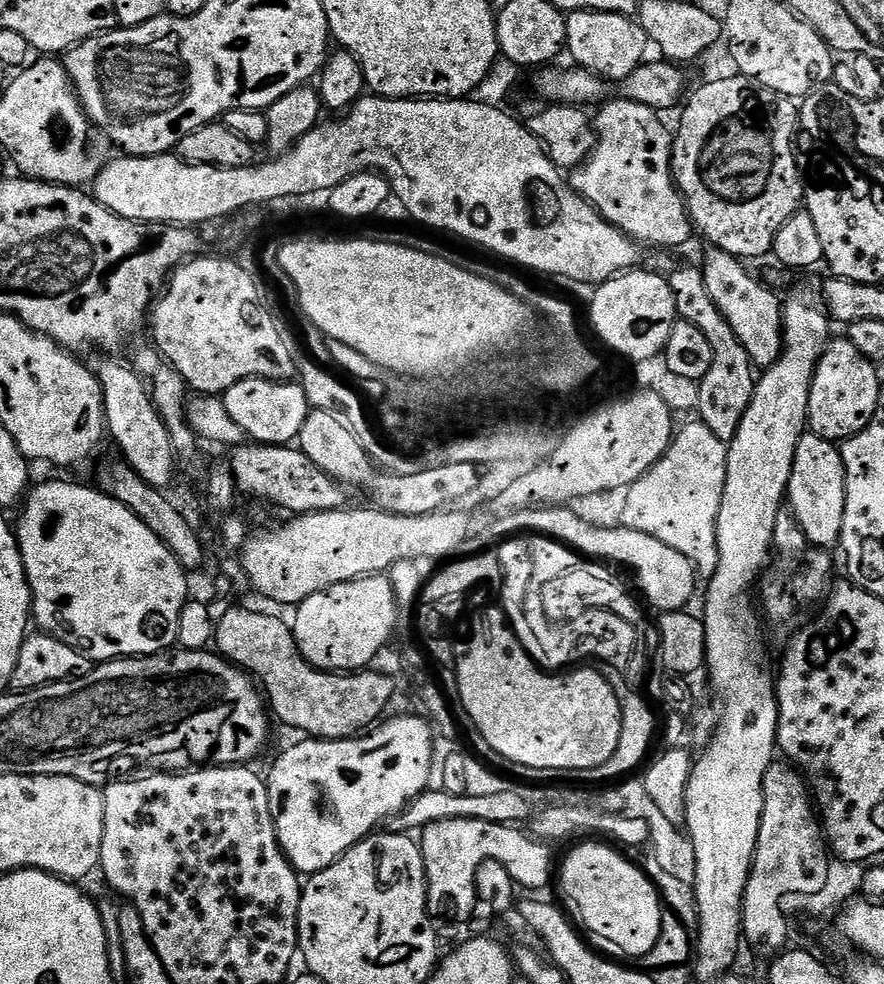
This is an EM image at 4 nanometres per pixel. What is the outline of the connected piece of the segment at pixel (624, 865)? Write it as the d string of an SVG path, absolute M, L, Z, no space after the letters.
M604 844L578 845L560 868L560 884L573 904L571 915L580 919L579 927L604 940L598 947L599 951L612 958L629 956L632 962L636 962L654 950L666 908L655 884L631 859L623 860L615 852L617 849L612 848Z

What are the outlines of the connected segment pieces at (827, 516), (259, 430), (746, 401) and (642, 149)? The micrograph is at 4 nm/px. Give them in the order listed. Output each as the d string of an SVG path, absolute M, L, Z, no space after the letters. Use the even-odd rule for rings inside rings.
M811 430L805 431L803 438L798 442L798 450L794 450L794 470L790 474L786 504L791 508L794 518L798 518L798 526L802 526L808 543L813 549L832 550L832 547L835 549L839 545L842 534L842 518L846 506L844 459L840 448L833 441L822 438Z
M256 376L234 382L234 386L222 393L222 399L226 414L242 426L249 441L257 444L291 445L299 437L310 411L308 399L299 383L259 380Z
M688 264L685 268L676 268L672 273L667 273L666 279L670 290L674 294L674 306L679 319L690 322L710 338L710 350L714 350L714 362L710 362L710 370L699 380L700 404L698 409L699 419L704 421L718 438L731 442L738 434L738 426L742 422L742 414L752 401L756 389L757 377L752 376L754 365L752 359L746 354L742 342L738 342L738 334L730 326L726 318L722 318L722 310L714 306L714 298L706 290L706 278L699 267Z
M615 98L609 99L607 102L599 105L597 116L594 116L594 136L595 140L592 145L592 152L589 154L587 160L571 173L570 183L572 189L585 200L586 203L591 204L593 208L598 210L598 214L606 222L610 222L618 230L622 230L627 234L631 240L635 240L641 246L653 244L656 248L680 248L687 242L691 236L694 236L694 225L692 217L688 215L688 210L684 206L684 198L680 195L680 189L676 187L676 181L672 175L672 146L674 143L673 133L668 132L666 125L660 121L661 113L657 109L639 104L633 100L618 100Z

